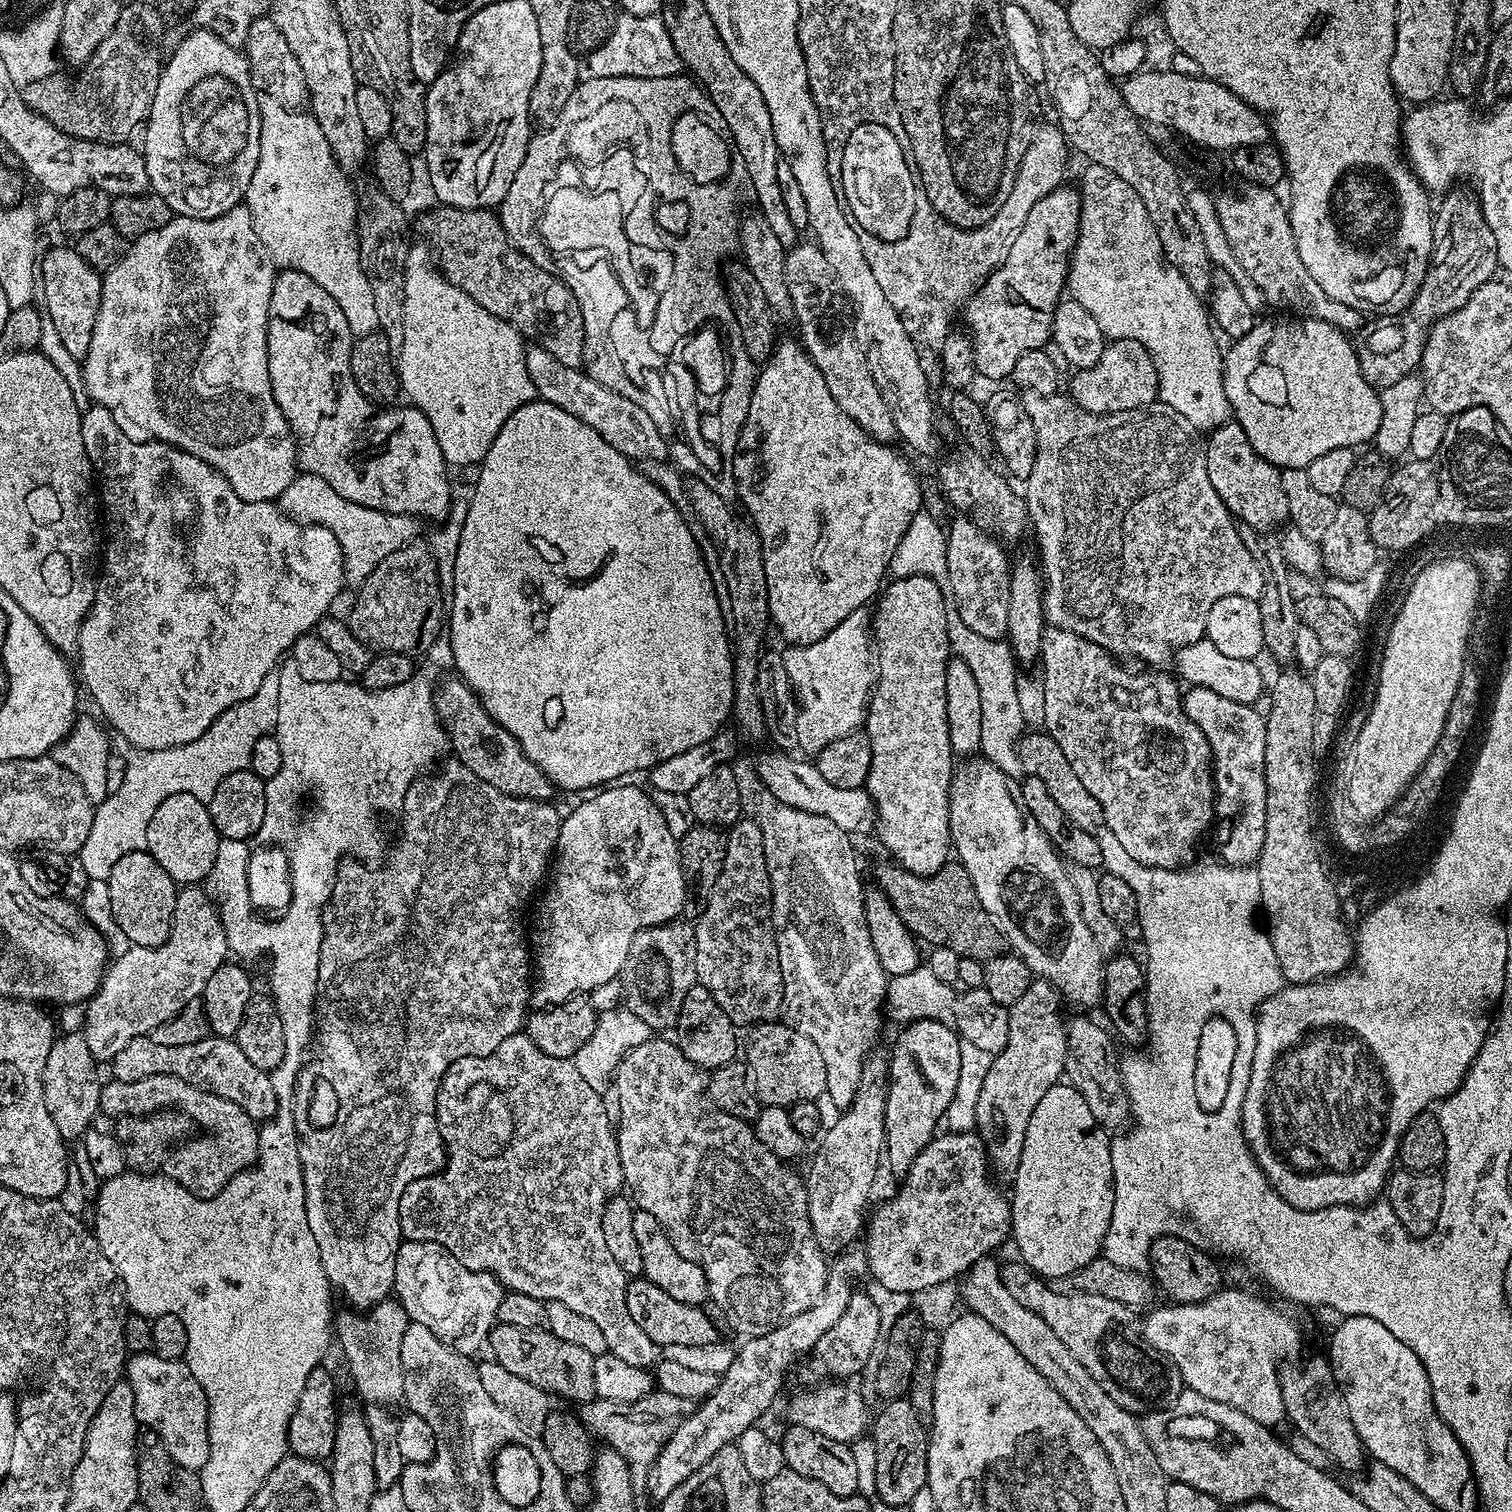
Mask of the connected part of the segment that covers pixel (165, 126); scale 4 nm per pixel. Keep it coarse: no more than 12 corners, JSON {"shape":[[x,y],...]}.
{"shape":[[207,28],[163,61],[142,153],[177,216],[244,200],[248,58]]}

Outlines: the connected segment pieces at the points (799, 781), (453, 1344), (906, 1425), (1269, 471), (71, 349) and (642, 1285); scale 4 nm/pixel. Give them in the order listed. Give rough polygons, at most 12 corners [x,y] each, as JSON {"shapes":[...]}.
{"shapes":[[[762,753],[754,767],[786,806],[822,814],[849,834],[869,831],[864,788],[842,790],[811,759]],[[404,1240],[395,1299],[472,1358],[506,1289],[441,1244]],[[906,1398],[870,1424],[876,1492],[900,1508],[928,1483],[929,1429]],[[1235,422],[1204,444],[1206,474],[1240,524],[1288,520],[1281,469]],[[75,247],[38,264],[43,311],[83,361],[102,302],[102,276]],[[629,1279],[626,1310],[661,1349],[722,1333],[699,1304]]]}

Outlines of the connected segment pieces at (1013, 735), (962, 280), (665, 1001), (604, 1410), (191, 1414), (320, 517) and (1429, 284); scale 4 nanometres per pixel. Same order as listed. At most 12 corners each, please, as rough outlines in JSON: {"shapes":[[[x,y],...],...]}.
{"shapes":[[[947,603],[949,647],[964,659],[981,701],[979,751],[1011,780],[1026,725],[1011,645],[975,634]],[[1039,125],[1002,210],[956,228],[914,194],[906,240],[861,235],[906,334],[936,346],[1010,254],[1070,145]],[[687,919],[632,936],[618,984],[649,1030],[697,982]],[[653,1390],[642,1406],[579,1405],[589,1436],[622,1454],[644,1490],[693,1401]],[[127,1357],[137,1421],[178,1466],[210,1458],[208,1399],[183,1360]],[[312,472],[278,506],[320,524],[342,546],[345,581],[360,585],[413,543],[413,517],[358,506]],[[1471,191],[1435,205],[1418,294],[1351,337],[1379,390],[1419,369],[1432,325],[1497,275]]]}

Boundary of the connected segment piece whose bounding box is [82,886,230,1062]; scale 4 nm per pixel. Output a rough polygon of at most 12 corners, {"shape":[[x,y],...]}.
{"shape":[[177,891],[157,948],[125,947],[87,1001],[98,1062],[200,1000],[230,956],[220,909]]}

